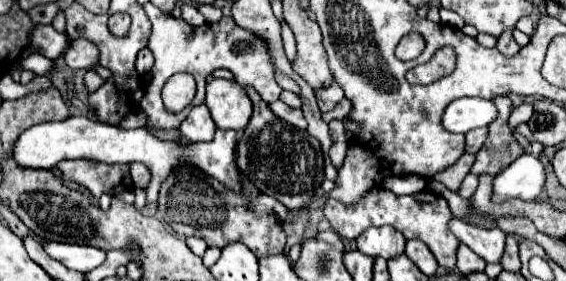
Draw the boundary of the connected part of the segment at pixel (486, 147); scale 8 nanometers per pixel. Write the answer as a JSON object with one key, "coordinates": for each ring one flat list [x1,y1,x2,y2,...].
{"coordinates":[[507,96,495,98,493,104,499,110,497,120,489,126,489,136,483,144,483,148,477,152,477,160,471,168,473,174,493,174,497,176,503,172,515,158,525,154,525,148,521,148,509,128,508,119,511,114,511,100]]}

